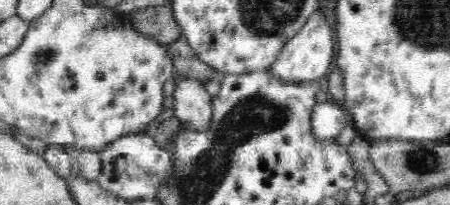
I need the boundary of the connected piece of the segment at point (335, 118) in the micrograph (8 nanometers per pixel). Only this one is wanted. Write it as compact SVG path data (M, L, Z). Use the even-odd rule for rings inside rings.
M318 102L313 109L311 119L312 135L318 140L336 138L346 126L352 124L352 118L338 102Z

